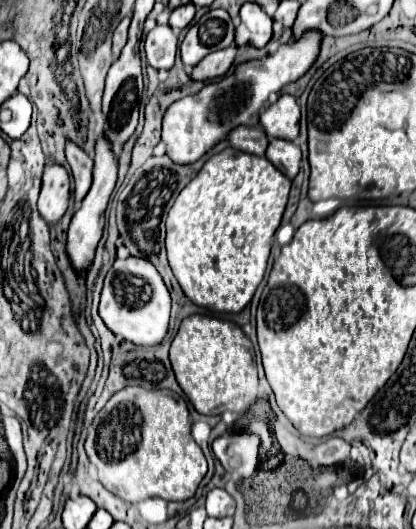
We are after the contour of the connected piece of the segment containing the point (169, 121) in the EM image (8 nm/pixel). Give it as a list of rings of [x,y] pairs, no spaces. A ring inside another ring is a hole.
[[[308,32],[296,40],[296,44],[288,42],[280,46],[278,52],[238,64],[232,74],[226,74],[218,80],[208,82],[198,94],[186,96],[172,104],[164,114],[162,124],[162,140],[166,142],[166,154],[176,164],[192,164],[202,154],[206,154],[218,140],[224,140],[228,132],[236,126],[258,126],[258,114],[266,104],[272,92],[280,92],[286,84],[296,82],[306,70],[314,64],[320,52],[322,36],[318,32]]]

